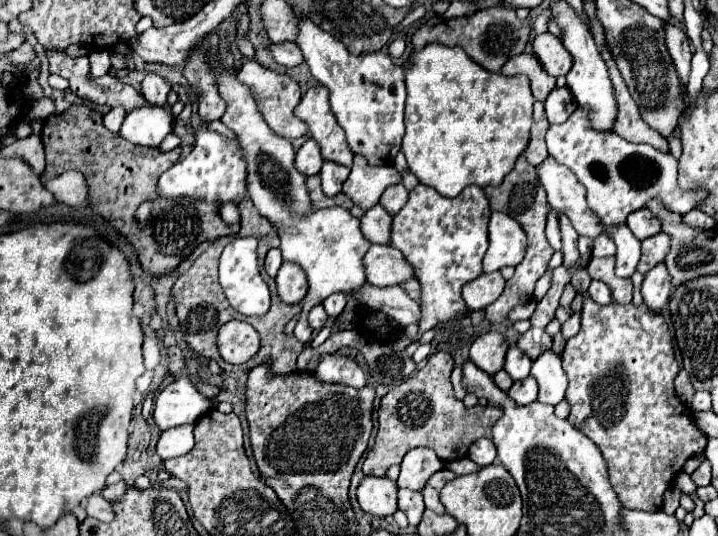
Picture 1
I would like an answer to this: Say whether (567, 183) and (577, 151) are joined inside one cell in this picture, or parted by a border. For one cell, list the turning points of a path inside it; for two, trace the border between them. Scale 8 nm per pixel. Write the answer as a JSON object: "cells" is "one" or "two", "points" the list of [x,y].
{"cells":"two","points":[[549,154],[555,157],[558,163],[568,167],[578,178],[581,186],[585,187],[585,198],[587,199],[588,207],[596,215],[601,227]]}

